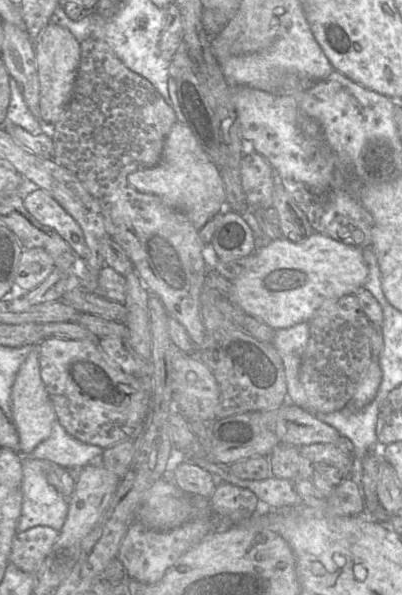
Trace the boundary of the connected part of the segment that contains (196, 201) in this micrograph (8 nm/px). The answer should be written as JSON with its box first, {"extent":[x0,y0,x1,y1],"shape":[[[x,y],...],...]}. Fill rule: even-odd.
{"extent":[127,122,226,230],"shape":[[[175,122],[171,127],[158,164],[130,173],[127,180],[135,190],[157,195],[169,206],[185,213],[197,230],[226,208],[219,171],[200,149],[191,130],[184,123]]]}

